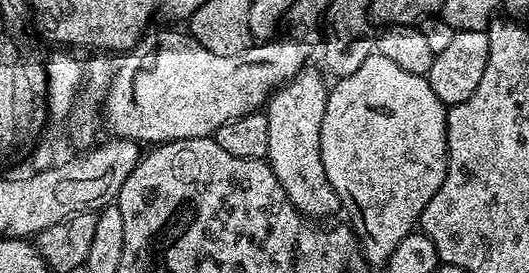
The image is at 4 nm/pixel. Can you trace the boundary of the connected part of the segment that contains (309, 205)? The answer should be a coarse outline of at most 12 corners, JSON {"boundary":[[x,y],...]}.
{"boundary":[[313,67],[274,90],[265,160],[307,219],[337,214]]}

